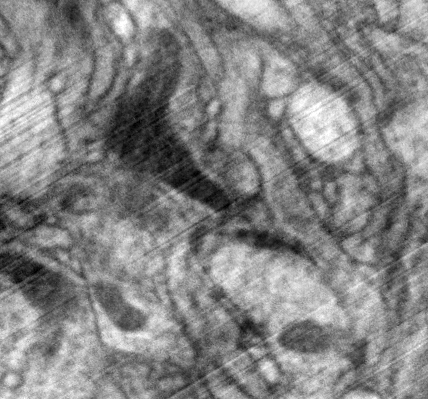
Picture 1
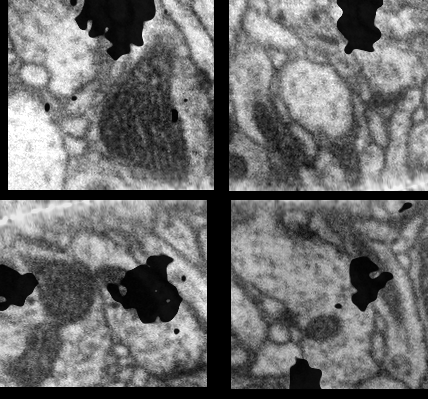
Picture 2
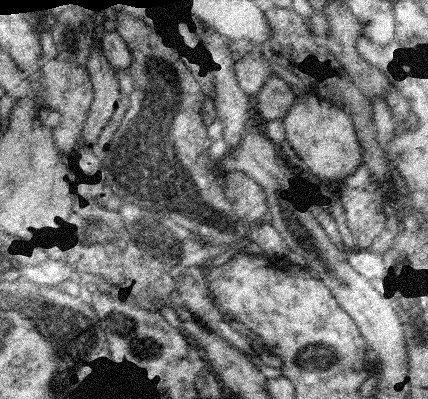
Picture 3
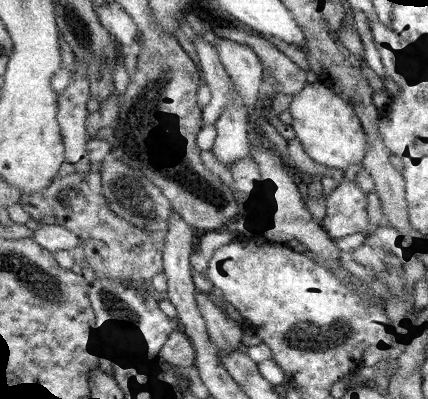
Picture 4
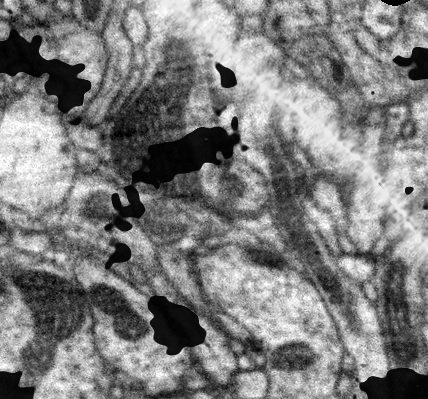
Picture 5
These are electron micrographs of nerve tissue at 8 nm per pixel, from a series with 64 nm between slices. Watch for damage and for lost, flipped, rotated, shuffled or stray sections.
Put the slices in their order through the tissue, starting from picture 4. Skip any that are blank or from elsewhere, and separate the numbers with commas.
4, 1, 3, 5, 2

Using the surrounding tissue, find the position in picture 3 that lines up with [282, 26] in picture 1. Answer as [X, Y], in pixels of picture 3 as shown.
[278, 47]

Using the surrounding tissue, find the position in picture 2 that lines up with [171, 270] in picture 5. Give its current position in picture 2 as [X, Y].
[176, 245]

